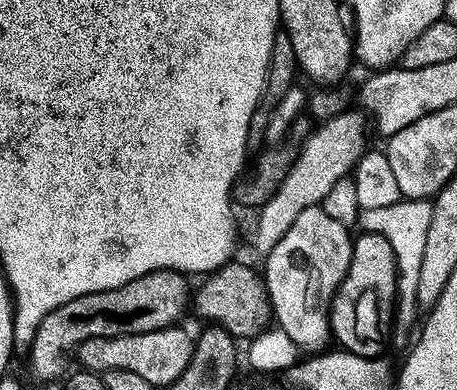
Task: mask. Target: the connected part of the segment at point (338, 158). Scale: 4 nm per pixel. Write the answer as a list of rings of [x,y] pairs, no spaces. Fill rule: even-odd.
[[[348,109],[339,116],[320,122],[303,140],[285,181],[281,181],[271,200],[258,208],[255,247],[260,251],[260,256],[266,257],[273,245],[277,245],[277,241],[281,241],[285,233],[289,233],[289,225],[297,221],[297,213],[301,213],[306,207],[320,206],[325,193],[329,193],[329,189],[333,189],[339,179],[346,179],[354,172],[356,163],[365,152],[362,118],[364,116],[358,110]]]

